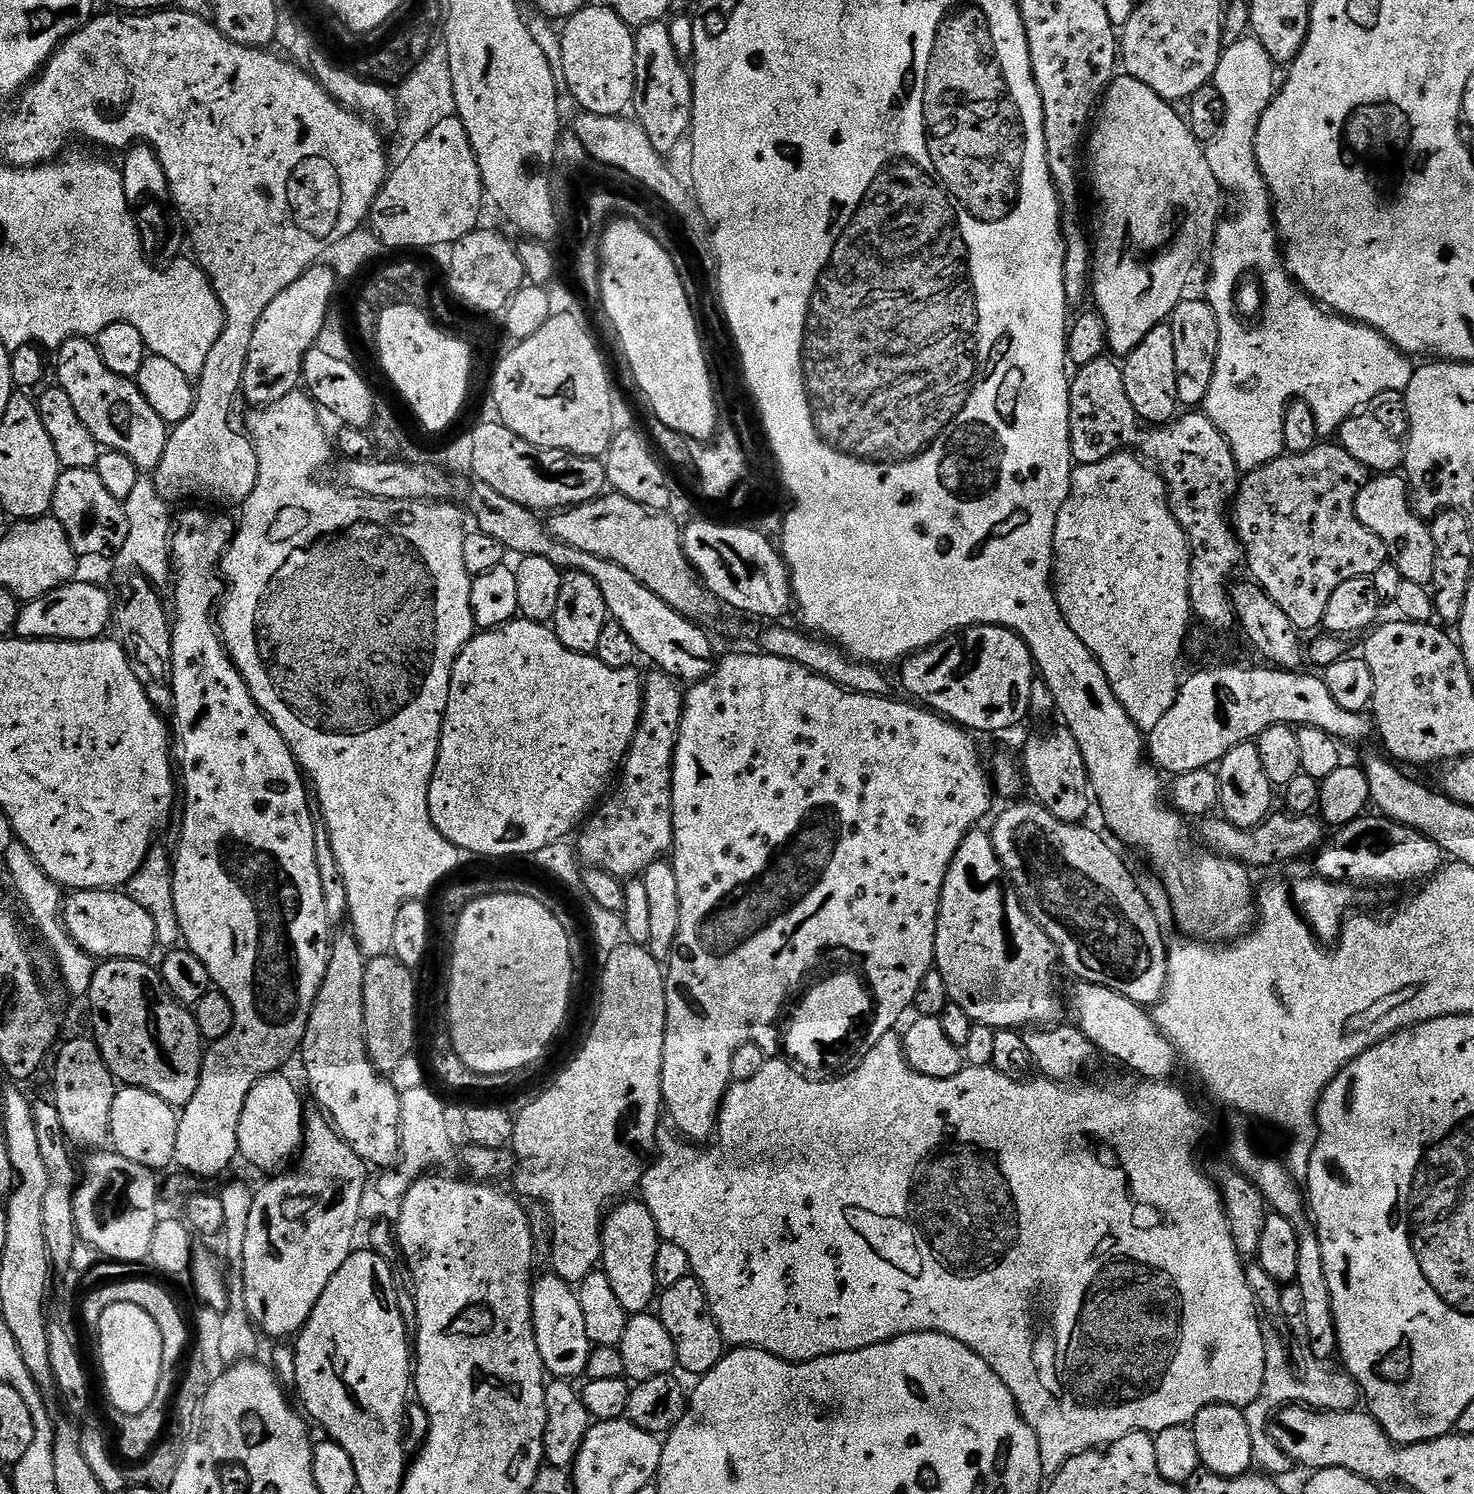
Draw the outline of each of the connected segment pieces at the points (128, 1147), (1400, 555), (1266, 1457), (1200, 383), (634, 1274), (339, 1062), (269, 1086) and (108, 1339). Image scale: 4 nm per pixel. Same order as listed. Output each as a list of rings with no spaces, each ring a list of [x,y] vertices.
[[[121,1087],[110,1110],[111,1147],[122,1158],[138,1162],[153,1170],[161,1170],[176,1159],[178,1142],[178,1112],[158,1094],[150,1094],[141,1088]]]
[[[1373,475],[1358,494],[1356,513],[1358,522],[1362,522],[1366,530],[1382,538],[1388,551],[1389,561],[1394,566],[1398,566],[1404,579],[1431,585],[1434,578],[1434,538],[1430,538],[1425,517],[1419,516],[1412,508],[1410,489],[1403,475]]]
[[[1265,1331],[1264,1345],[1266,1346],[1266,1374],[1262,1382],[1260,1396],[1253,1404],[1243,1409],[1246,1426],[1250,1426],[1250,1446],[1255,1467],[1261,1473],[1273,1478],[1281,1478],[1294,1468],[1290,1459],[1274,1442],[1270,1431],[1270,1421],[1275,1413],[1289,1406],[1314,1408],[1318,1412],[1355,1412],[1361,1407],[1362,1393],[1356,1381],[1347,1371],[1331,1372],[1328,1366],[1312,1366],[1305,1372],[1296,1372],[1292,1360],[1288,1357],[1288,1348],[1272,1333]]]
[[[1185,298],[1172,312],[1170,323],[1174,330],[1174,366],[1178,374],[1178,398],[1184,406],[1203,405],[1206,390],[1210,390],[1210,382],[1214,379],[1214,362],[1218,358],[1218,318],[1208,305],[1207,299]]]
[[[628,1198],[617,1203],[614,1210],[609,1211],[604,1218],[602,1229],[602,1270],[610,1278],[610,1287],[614,1289],[614,1295],[618,1297],[618,1302],[629,1314],[644,1314],[653,1307],[658,1296],[656,1279],[654,1278],[654,1254],[658,1254],[658,1246],[662,1243],[660,1231],[656,1228],[654,1214],[644,1203],[636,1198]]]
[[[345,934],[331,941],[326,978],[318,990],[298,1056],[304,1059],[304,1076],[313,1098],[321,1104],[338,1135],[365,1164],[385,1170],[400,1159],[401,1093],[368,1057],[364,1041],[365,963],[355,936]]]
[[[284,1074],[262,1077],[252,1087],[250,1094],[246,1094],[246,1106],[242,1106],[242,1118],[238,1118],[239,1155],[245,1156],[258,1171],[268,1172],[264,1174],[283,1169],[299,1153],[304,1143],[305,1115],[306,1107],[300,1101],[299,1090]]]
[[[115,1304],[102,1314],[98,1325],[100,1331],[100,1372],[104,1375],[104,1388],[108,1391],[108,1400],[120,1411],[120,1414],[142,1414],[150,1402],[154,1402],[154,1394],[158,1390],[158,1382],[165,1375],[162,1370],[162,1334],[158,1330],[154,1318],[146,1314],[139,1306]]]

